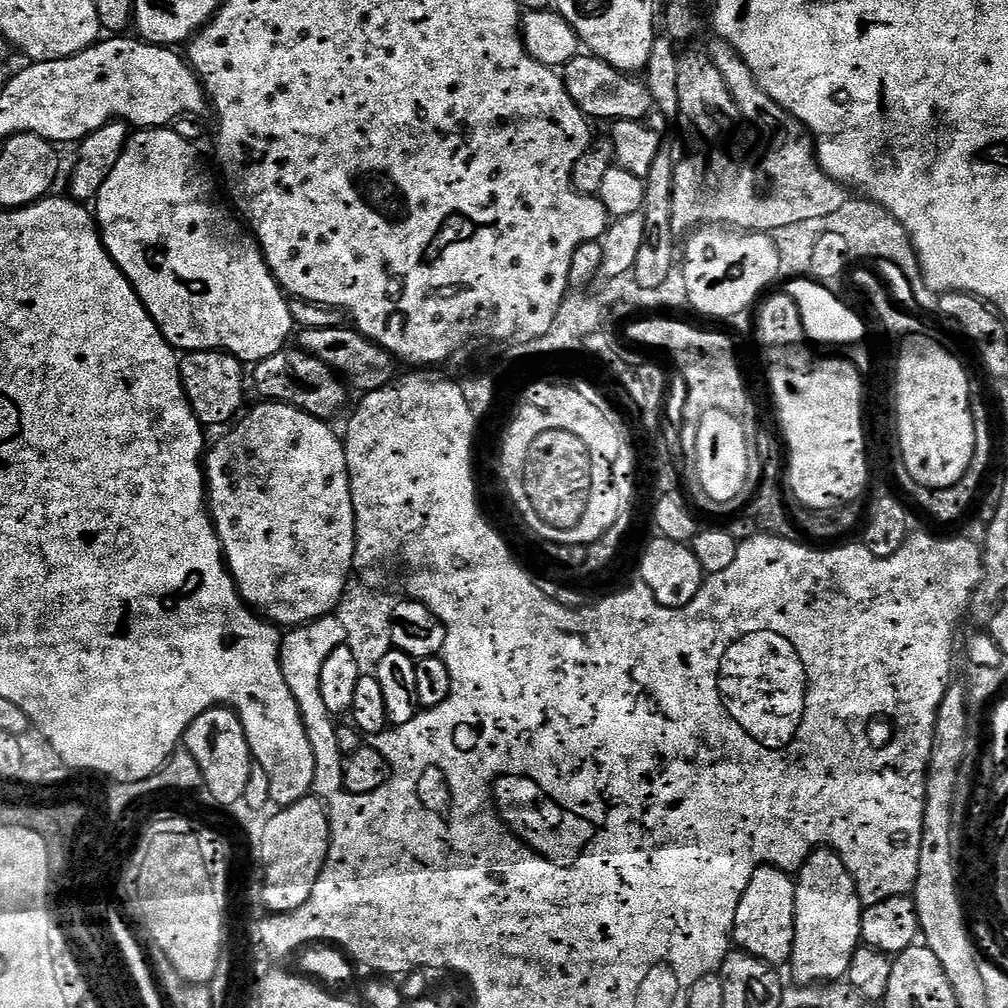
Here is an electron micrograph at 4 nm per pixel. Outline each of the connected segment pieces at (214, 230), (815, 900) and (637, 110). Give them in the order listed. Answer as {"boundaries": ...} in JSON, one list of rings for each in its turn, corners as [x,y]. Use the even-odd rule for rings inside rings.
{"boundaries":[[[[171,127],[145,128],[133,131],[129,135],[128,144],[122,150],[118,164],[114,166],[114,170],[111,171],[109,178],[94,199],[94,206],[96,206],[94,215],[104,241],[104,249],[122,270],[125,278],[134,286],[134,290],[146,306],[150,318],[160,327],[160,332],[166,338],[166,342],[173,348],[181,353],[223,350],[236,357],[245,366],[261,364],[266,358],[285,351],[287,344],[284,343],[287,342],[288,335],[292,332],[292,312],[288,309],[289,297],[272,277],[272,271],[269,270],[264,257],[264,250],[256,241],[255,236],[231,211],[228,213],[220,205],[220,200],[216,197],[216,184],[212,181],[211,174],[204,169],[204,164],[200,161],[195,146],[186,137],[179,136],[178,133],[172,131],[176,130]]],[[[831,848],[816,849],[798,870],[796,913],[794,914],[794,950],[790,961],[797,985],[836,982],[847,977],[850,958],[861,947],[860,927],[864,908],[850,870]]],[[[591,54],[576,56],[570,63],[563,65],[562,75],[570,98],[574,98],[574,102],[583,110],[584,115],[593,121],[643,121],[644,115],[648,111],[650,113],[653,111],[652,95],[643,79],[627,72],[620,72],[614,66],[602,62],[602,58],[597,56]]]]}

